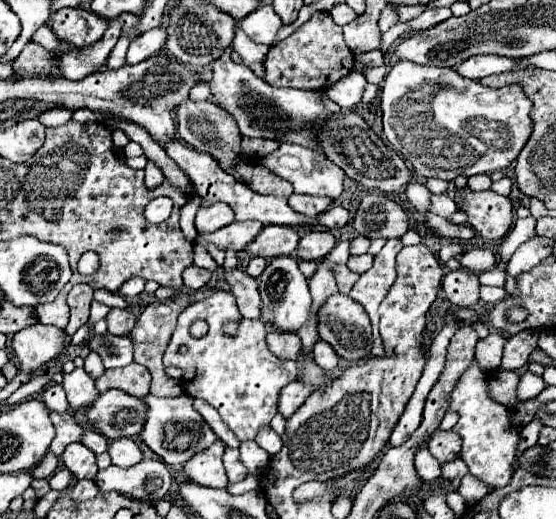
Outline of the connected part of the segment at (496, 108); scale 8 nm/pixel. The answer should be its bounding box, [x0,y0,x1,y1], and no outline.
[382,61,532,181]

